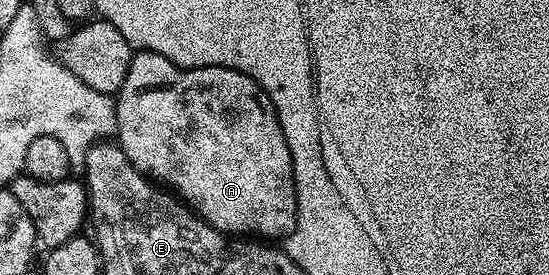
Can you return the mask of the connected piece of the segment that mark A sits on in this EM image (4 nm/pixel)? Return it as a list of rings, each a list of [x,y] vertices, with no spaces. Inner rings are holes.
[[[139,50],[130,59],[128,76],[116,95],[115,114],[118,117],[116,133],[117,145],[122,147],[124,156],[142,173],[145,178],[169,188],[181,201],[185,202],[195,214],[198,214],[210,226],[222,231],[227,236],[245,236],[250,240],[285,239],[296,228],[298,219],[298,201],[294,187],[294,169],[292,156],[288,152],[288,140],[284,140],[284,132],[280,128],[278,113],[274,111],[272,100],[260,88],[258,82],[252,81],[247,74],[239,70],[225,70],[223,66],[192,66],[183,68],[172,60],[160,56],[156,52]]]

